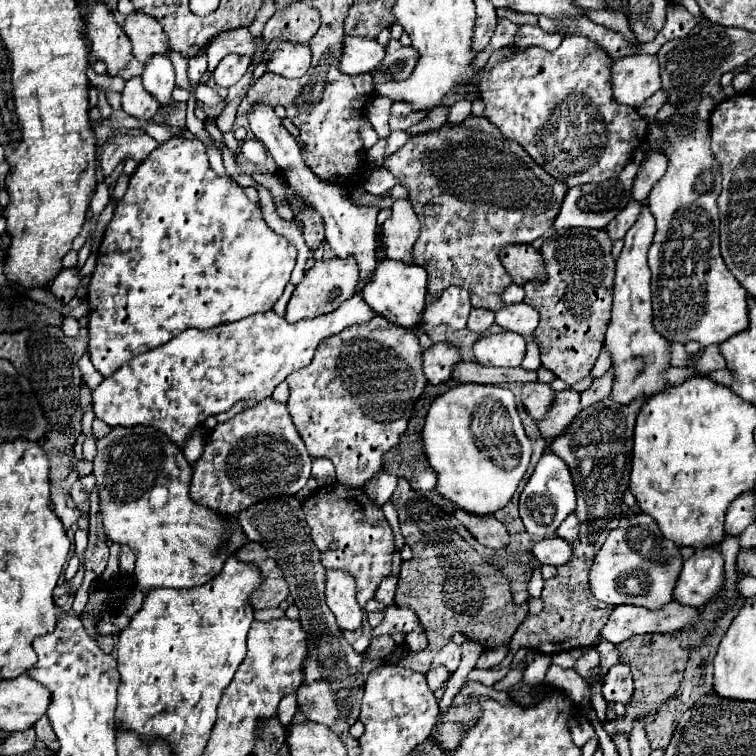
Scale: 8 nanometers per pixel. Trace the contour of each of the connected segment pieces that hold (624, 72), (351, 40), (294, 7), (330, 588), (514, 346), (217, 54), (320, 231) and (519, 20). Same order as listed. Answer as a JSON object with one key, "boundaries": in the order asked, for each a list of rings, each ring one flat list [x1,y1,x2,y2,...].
{"boundaries":[[[625,56,613,60,613,98,639,108,661,88,657,56]],[[345,36,339,70,343,74,371,72,381,62,381,56,385,56,385,48,377,40,363,36]],[[291,4,281,12,275,12,265,28,263,42,271,44,275,40,307,44,321,26,321,14,309,4]],[[329,568,325,570,325,598,329,610,335,614,341,630,357,630,361,628,363,608,355,600,355,580,349,572]],[[499,332,475,342,473,352,479,364,497,368,515,368,525,358,525,338,515,332]],[[237,28,229,32,221,32,213,36,207,44,207,56,209,56,209,70,213,72,215,66,227,56,227,54,247,54,253,56,255,50,255,38,249,34,249,28]],[[311,206,295,208,295,210,297,210,297,218,301,220,303,238,305,238,307,246,309,246,309,250,315,252,325,242,325,224,323,224,323,218]],[[497,10,497,14,515,24,537,24,537,16,533,16,533,14,517,14,517,12,509,12,509,10]]]}

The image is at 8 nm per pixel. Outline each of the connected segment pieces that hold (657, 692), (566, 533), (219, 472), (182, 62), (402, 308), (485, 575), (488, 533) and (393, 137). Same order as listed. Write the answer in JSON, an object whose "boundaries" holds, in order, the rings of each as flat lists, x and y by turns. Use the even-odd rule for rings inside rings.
{"boundaries":[[[723,588,719,592,719,596,715,596,703,608,699,608,699,620,685,626,683,630,673,632,673,634,645,634,645,636,637,636,637,638,627,640,627,642,617,646,621,662,631,668,635,690,633,690,631,702,625,706,623,716,617,716,615,720,603,720,601,722,605,732,609,734,609,738,613,738,615,734,627,734,629,736,635,720,645,720,645,722,655,720,655,714,659,712,659,708,677,694,679,684,683,682,683,674,685,674,689,654,693,652,693,648,699,648,699,646,705,644,705,640,709,638,709,634,717,626,717,620,725,612,727,612,727,598,725,598,725,588],[639,646,641,646,641,658,639,658]],[[571,514,565,518,565,522,557,528,557,536,567,540,567,542,573,542,577,540,577,532,579,532,579,524,577,524,577,516]],[[265,398,257,402,255,408,239,412,225,424,217,424,213,434,205,444,205,452,201,460,193,466,193,482,191,482,191,498,197,504,213,508,225,514,237,514,257,500,267,500,273,496,295,496,303,490,307,480,311,478,311,456,295,430,295,424,285,408,285,404,275,402,273,398]],[[171,51,169,58,175,70,175,83,179,88,191,87,188,77,188,61,189,59,182,56,179,52]],[[383,260,379,262,373,280,363,290,363,300,383,318,387,318,395,326,403,326,409,330,415,330,421,324,421,316,425,310,425,296,427,296,427,284,425,284,427,272,421,266,407,266,397,260]],[[399,478,391,502,399,510,401,534,415,554,413,560,401,564,395,604,415,610,421,626,427,630,429,640,429,646,425,650,409,652,399,660,399,664,415,672,429,672,433,658,455,632,477,636,481,622,493,616,493,610,489,608,499,608,499,642,509,642,513,632,527,616,527,608,519,608,513,602,509,592,509,580,505,580,505,576,497,572,497,566,485,562,471,548,471,544,467,544,457,534,457,530,449,530,449,514,445,514,433,502,423,500,423,496,419,496,405,478]],[[455,510,455,518,473,534,473,538,491,548,491,550,505,550,509,544,509,534,505,526,495,516,469,516,467,512]],[[394,130,387,139,385,156,390,156,399,150,409,139,409,135,404,130]]]}

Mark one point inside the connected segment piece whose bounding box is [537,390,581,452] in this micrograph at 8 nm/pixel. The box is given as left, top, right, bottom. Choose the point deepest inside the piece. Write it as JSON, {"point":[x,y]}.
{"point":[566,406]}

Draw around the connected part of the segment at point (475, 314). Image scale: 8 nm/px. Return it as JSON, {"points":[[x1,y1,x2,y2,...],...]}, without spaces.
{"points":[[473,308,471,314,469,314,469,322,467,322,467,328,471,332,477,332,477,334,483,334,489,330,489,326,493,324,493,312,487,310,487,308]]}

